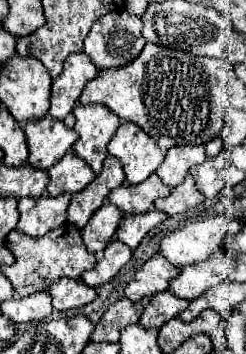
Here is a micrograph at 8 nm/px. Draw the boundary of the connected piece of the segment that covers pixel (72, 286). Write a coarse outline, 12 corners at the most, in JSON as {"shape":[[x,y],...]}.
{"shape":[[61,279],[49,289],[57,311],[79,309],[97,299],[93,287]]}

